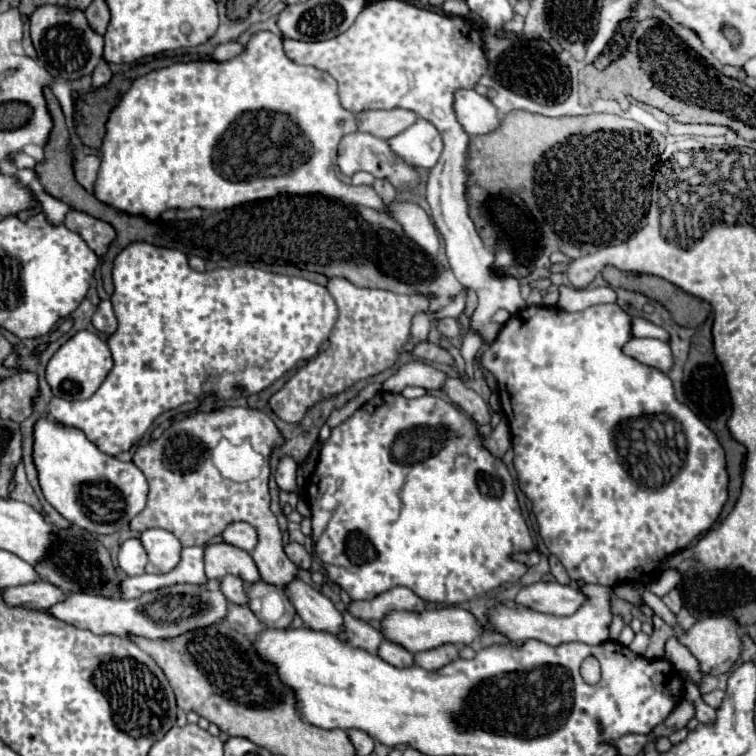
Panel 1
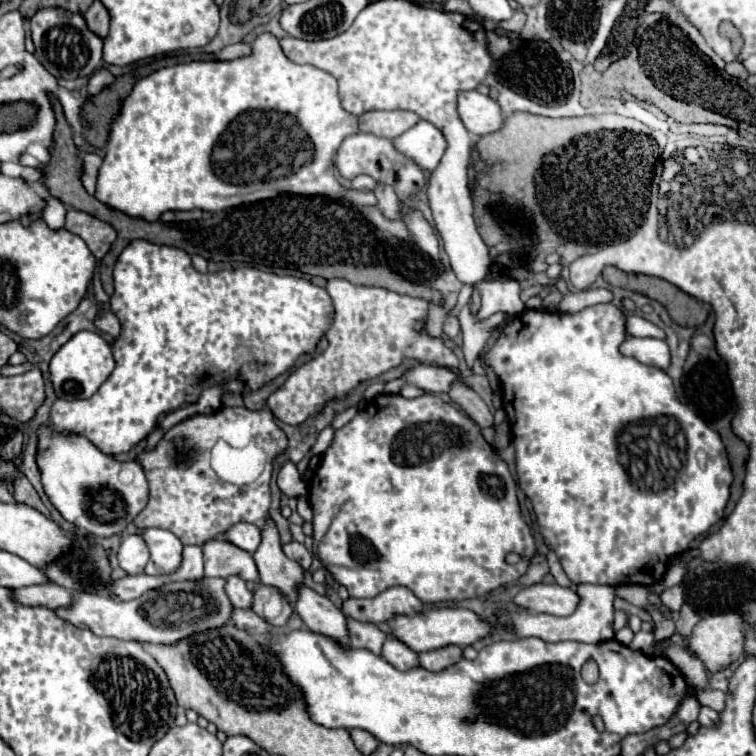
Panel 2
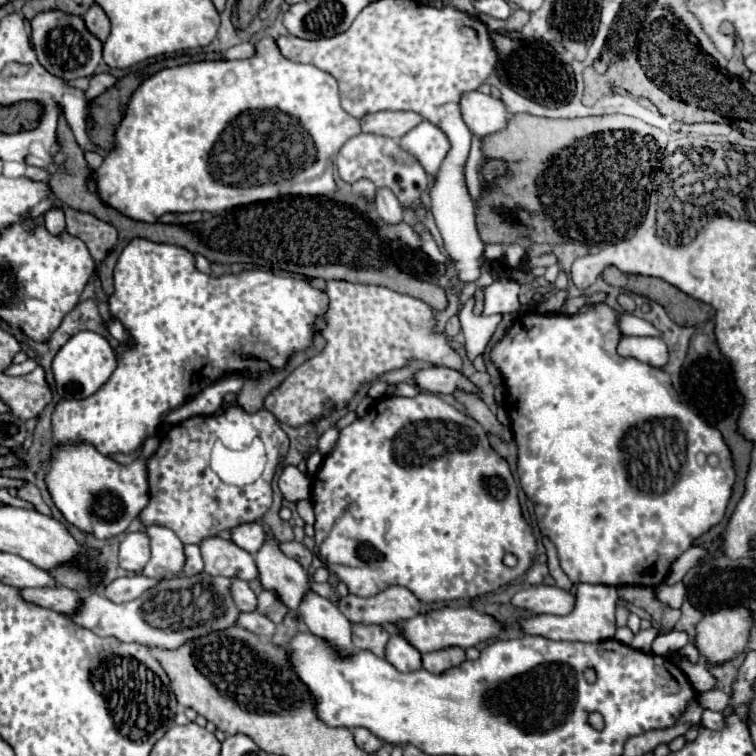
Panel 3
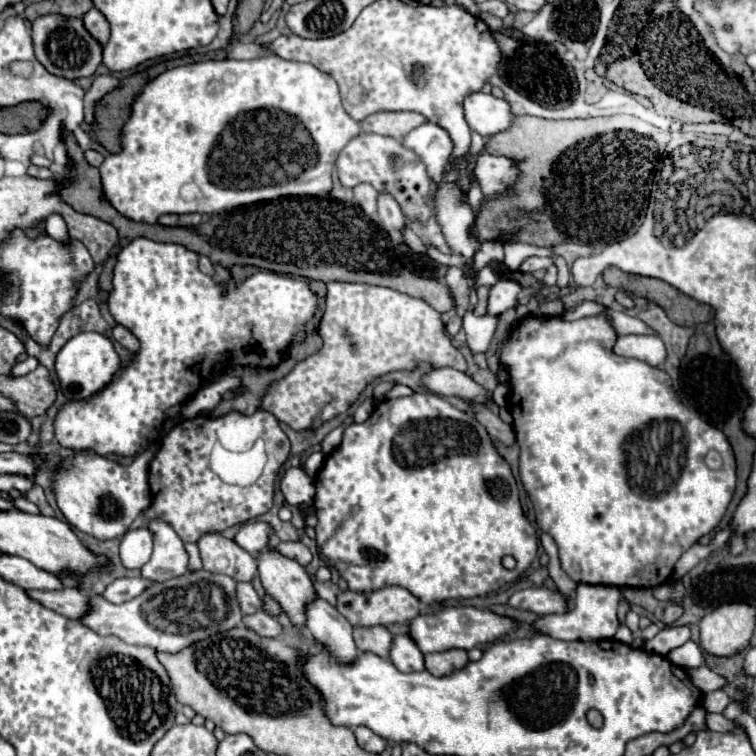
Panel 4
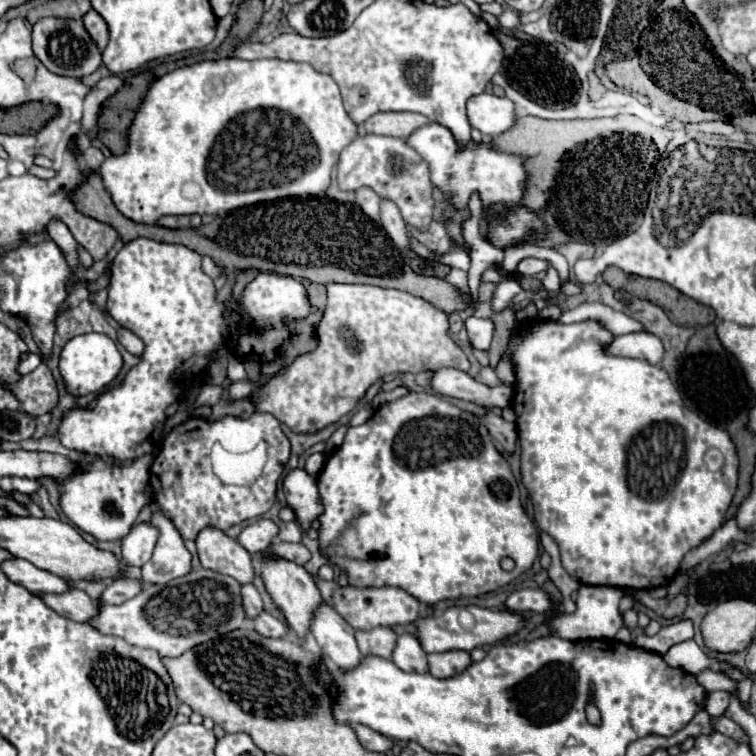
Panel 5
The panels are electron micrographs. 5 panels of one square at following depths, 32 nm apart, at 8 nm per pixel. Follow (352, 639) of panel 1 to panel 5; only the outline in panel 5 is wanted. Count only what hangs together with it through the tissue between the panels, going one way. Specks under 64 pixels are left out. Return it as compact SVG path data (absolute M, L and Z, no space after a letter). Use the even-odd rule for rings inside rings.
M372 628L368 632L356 632L358 648L364 656L390 658L392 648L396 648L396 632L390 628Z

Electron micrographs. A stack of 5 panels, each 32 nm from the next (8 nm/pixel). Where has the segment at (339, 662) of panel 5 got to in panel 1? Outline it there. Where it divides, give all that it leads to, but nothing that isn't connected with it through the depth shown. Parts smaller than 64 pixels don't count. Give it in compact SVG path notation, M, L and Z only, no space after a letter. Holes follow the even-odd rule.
M294 580L288 590L298 616L308 628L320 628L320 632L332 632L334 636L340 636L340 624L344 624L344 616L324 594L316 592L302 580Z

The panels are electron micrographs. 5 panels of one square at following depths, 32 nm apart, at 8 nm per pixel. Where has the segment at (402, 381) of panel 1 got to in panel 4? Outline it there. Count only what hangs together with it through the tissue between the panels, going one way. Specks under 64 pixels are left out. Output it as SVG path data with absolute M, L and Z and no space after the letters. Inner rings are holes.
M438 368L430 370L424 376L424 386L440 396L456 396L462 400L480 400L480 404L494 402L496 406L506 406L510 388L506 384L498 384L492 392L474 382L466 372L454 368Z

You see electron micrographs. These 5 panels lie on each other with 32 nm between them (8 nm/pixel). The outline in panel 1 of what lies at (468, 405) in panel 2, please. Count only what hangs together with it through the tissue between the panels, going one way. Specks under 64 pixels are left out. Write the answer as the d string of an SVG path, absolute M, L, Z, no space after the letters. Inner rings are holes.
M450 378L446 382L446 394L448 394L448 398L454 404L458 404L478 424L490 422L490 408L488 408L488 404L474 390L464 386L464 382L460 378Z

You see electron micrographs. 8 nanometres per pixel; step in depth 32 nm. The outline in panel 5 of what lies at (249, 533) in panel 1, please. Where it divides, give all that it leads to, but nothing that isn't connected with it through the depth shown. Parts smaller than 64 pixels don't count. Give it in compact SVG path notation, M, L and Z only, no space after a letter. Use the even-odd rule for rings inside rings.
M260 518L260 520L248 524L248 526L242 530L238 542L240 542L250 554L256 554L256 552L266 550L266 548L272 544L272 540L278 536L278 532L280 532L280 530L278 530L278 524L276 524L274 520Z

